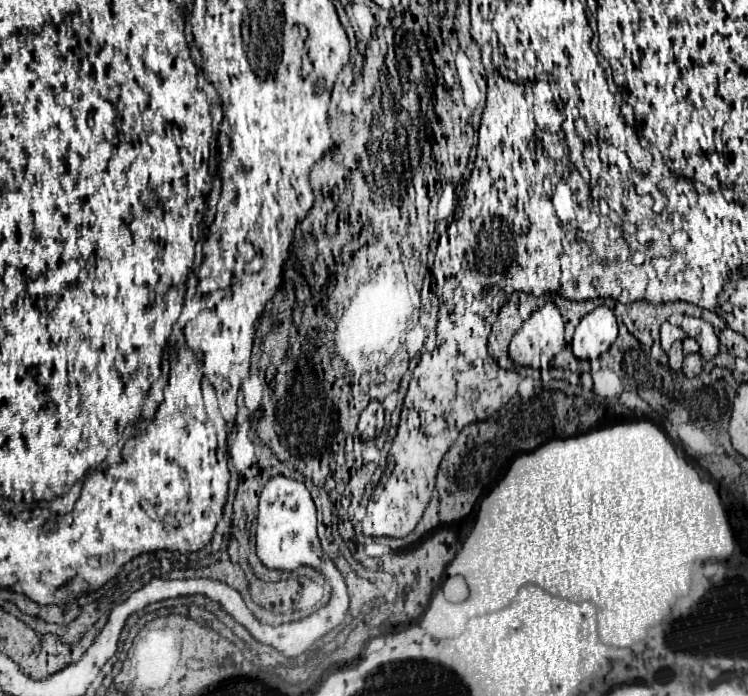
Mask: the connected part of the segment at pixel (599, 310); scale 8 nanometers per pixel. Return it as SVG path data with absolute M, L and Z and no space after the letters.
M596 307L576 325L572 337L572 351L578 359L596 359L618 337L616 317L608 307Z

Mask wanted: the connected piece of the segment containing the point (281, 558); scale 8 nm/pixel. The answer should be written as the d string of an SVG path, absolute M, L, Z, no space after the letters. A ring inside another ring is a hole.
M284 475L272 477L262 493L260 493L260 505L258 505L258 525L256 525L256 553L260 561L269 569L278 569L286 572L293 572L301 566L310 567L320 571L326 581L330 581L330 557L324 555L318 533L316 533L316 505L310 497L310 491L306 489L304 483L286 479Z

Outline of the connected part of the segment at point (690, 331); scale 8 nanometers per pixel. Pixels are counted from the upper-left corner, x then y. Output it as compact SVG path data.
M684 315L680 327L686 331L688 337L694 337L700 343L700 355L704 359L712 359L720 351L718 349L718 337L716 337L716 333L708 321Z

